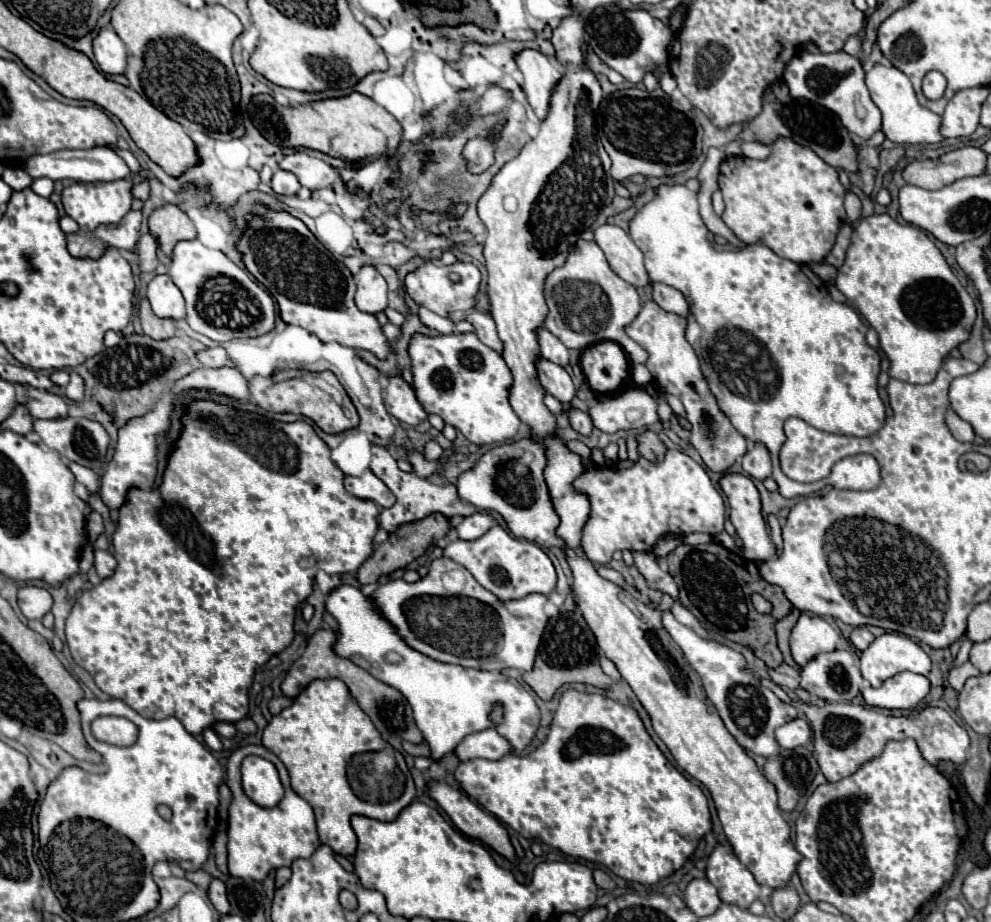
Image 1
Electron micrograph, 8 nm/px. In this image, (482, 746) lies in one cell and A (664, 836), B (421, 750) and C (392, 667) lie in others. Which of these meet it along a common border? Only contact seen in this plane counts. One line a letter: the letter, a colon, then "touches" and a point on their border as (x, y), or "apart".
A: touches (487, 758)
B: apart
C: touches (483, 730)

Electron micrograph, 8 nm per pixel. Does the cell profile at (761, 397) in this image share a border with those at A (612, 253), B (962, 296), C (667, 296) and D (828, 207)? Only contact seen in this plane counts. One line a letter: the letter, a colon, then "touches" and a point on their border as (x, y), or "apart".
A: touches (642, 254)
B: touches (857, 313)
C: touches (678, 290)
D: touches (776, 253)

